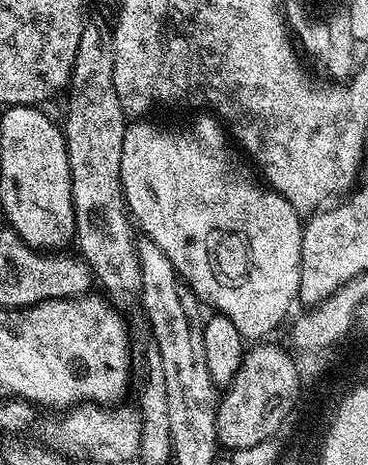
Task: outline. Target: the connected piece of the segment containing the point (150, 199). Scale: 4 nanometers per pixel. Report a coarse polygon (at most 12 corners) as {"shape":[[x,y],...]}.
{"shape":[[214,115],[128,123],[123,199],[248,341],[296,303],[304,221]]}

